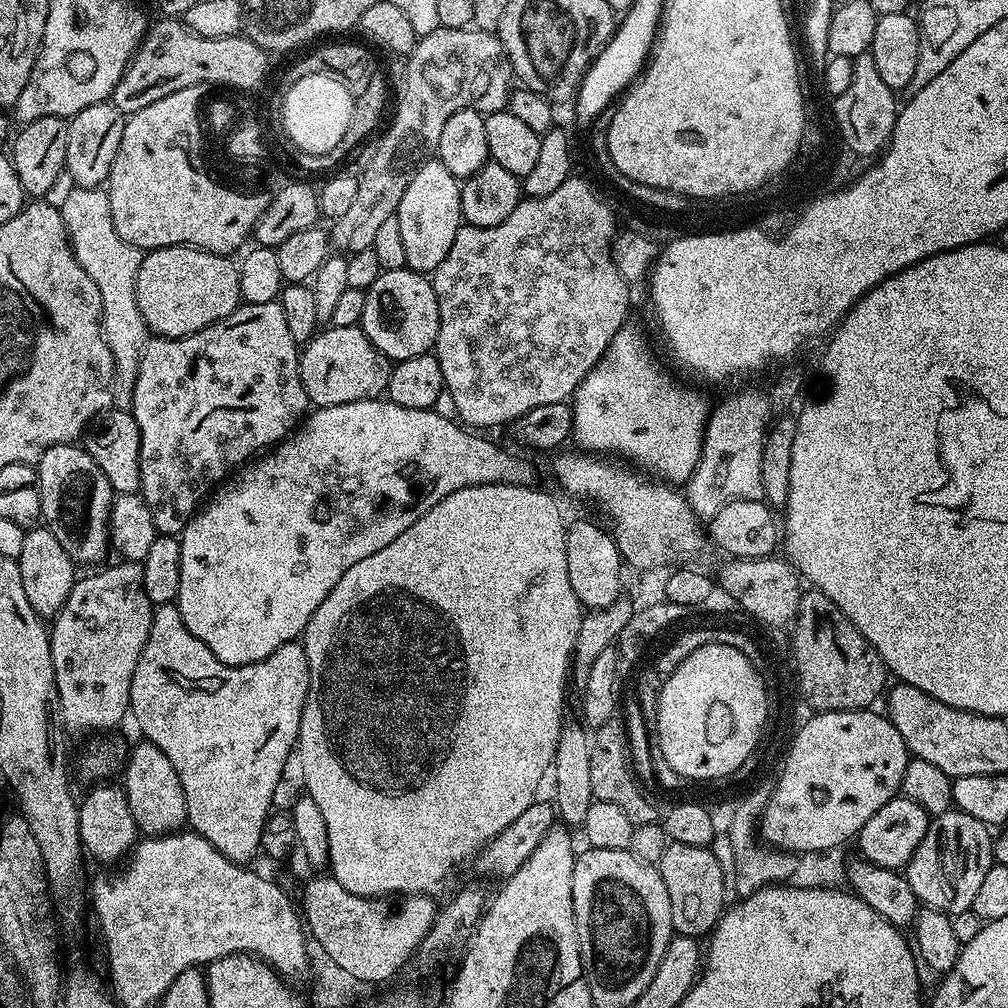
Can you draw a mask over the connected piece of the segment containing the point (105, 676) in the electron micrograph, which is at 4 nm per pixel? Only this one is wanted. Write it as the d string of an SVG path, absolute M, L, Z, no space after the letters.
M134 560L119 563L109 563L103 570L93 571L96 572L93 576L81 575L73 584L64 605L50 620L48 641L50 658L54 662L60 714L63 723L76 732L100 734L115 729L112 727L123 716L129 715L130 682L134 678L134 666L138 666L142 646L146 646L146 638L150 634L154 605L150 598L146 598L146 589L142 586L142 563Z

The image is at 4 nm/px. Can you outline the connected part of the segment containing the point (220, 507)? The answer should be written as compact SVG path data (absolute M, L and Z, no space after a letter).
M387 398L346 402L329 408L317 407L309 411L303 423L271 451L245 463L235 475L225 479L215 489L211 499L189 519L178 537L182 550L182 582L178 586L174 603L180 609L182 622L186 622L186 630L190 630L194 638L210 646L210 650L223 664L253 664L264 660L270 654L274 654L278 646L293 643L303 633L314 610L318 610L318 606L326 602L326 594L330 594L330 590L338 586L338 578L342 578L342 574L346 574L346 570L350 570L354 562L362 562L362 558L378 554L382 546L390 546L390 542L394 542L398 534L414 526L414 522L418 522L422 514L426 514L438 502L442 502L442 498L479 484L517 484L523 488L530 488L537 483L536 468L530 461L519 460L514 453L499 448L492 440L487 440L484 437L487 435L473 434L467 427L461 426L451 415L449 416L443 416L440 410L431 408L414 410L398 406Z

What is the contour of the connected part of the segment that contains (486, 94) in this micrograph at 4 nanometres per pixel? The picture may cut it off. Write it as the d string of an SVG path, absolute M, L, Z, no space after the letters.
M475 27L435 28L430 34L419 37L416 48L407 53L408 65L404 68L404 81L400 84L400 97L395 97L396 113L392 116L392 125L383 129L384 137L370 152L370 166L359 173L360 185L353 204L346 209L331 225L330 244L337 253L348 254L358 250L371 248L374 237L378 234L382 222L395 216L402 202L402 194L406 194L406 186L414 178L416 169L422 161L433 159L438 138L442 138L442 126L446 126L450 114L458 114L458 110L473 108L474 111L487 114L503 112L509 107L509 93L514 88L512 63L504 52L504 44L496 32L482 32Z

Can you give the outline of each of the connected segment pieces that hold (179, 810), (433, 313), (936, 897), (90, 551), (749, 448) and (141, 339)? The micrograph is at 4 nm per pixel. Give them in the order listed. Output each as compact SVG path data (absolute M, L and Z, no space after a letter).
M147 742L139 743L131 745L130 755L122 769L122 787L136 827L145 837L166 836L169 832L181 831L188 818L182 782L178 782L178 774L174 766L170 766L170 758L166 758L166 754L158 750L158 746Z
M407 266L389 272L381 271L380 277L366 290L366 310L362 310L359 327L363 328L366 338L370 338L373 346L389 362L429 355L435 349L439 325L438 298L434 294L431 279L425 273L414 272Z
M949 810L929 819L926 834L906 865L908 885L924 908L947 913L950 917L971 909L974 894L978 894L986 870L994 863L994 836L988 832L991 832L989 825L959 810Z
M75 443L50 446L50 450L40 455L36 482L40 490L43 527L58 538L62 550L66 550L68 557L77 565L103 565L106 525L110 520L114 493L106 474L98 470L98 462L90 458L83 446Z
M763 387L732 392L709 411L700 461L686 485L688 505L701 521L712 520L722 506L735 500L764 500L762 446L773 416L772 402Z
M72 186L69 189L64 201L59 201L58 207L76 261L82 266L82 270L86 270L86 274L90 274L90 278L94 278L94 286L98 286L98 294L102 294L104 309L100 324L104 328L104 337L110 346L110 354L116 367L112 407L123 412L131 412L134 382L138 378L138 362L142 358L145 344L150 339L148 327L142 318L142 310L136 308L136 279L142 252L130 242L123 240L118 230L114 230L114 222L110 218L108 193L103 187Z

